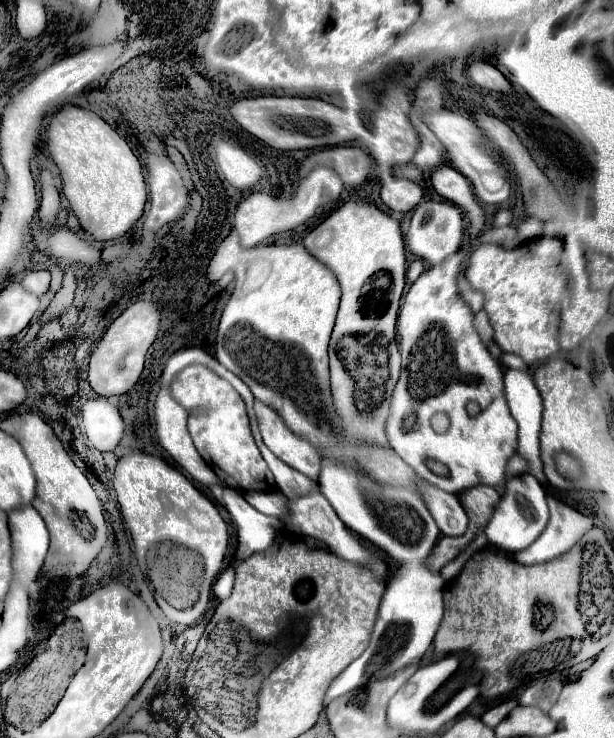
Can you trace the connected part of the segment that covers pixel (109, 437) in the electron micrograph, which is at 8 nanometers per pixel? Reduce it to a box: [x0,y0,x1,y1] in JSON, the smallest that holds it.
[83,398,125,452]

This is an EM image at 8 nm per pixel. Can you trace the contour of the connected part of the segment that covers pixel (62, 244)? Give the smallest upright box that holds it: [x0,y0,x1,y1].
[49,226,101,268]

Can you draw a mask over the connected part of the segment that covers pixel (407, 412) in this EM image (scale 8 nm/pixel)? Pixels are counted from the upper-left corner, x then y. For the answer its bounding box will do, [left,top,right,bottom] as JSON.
[385,250,517,494]

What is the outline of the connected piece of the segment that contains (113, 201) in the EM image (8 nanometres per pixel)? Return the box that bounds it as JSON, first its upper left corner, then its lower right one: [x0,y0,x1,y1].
[49,106,147,242]

